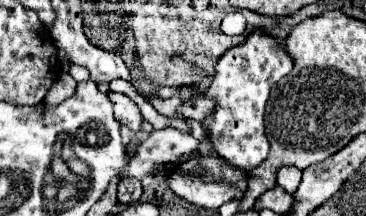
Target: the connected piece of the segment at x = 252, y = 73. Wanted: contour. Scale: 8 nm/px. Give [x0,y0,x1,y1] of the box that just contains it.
[204,30,292,172]

